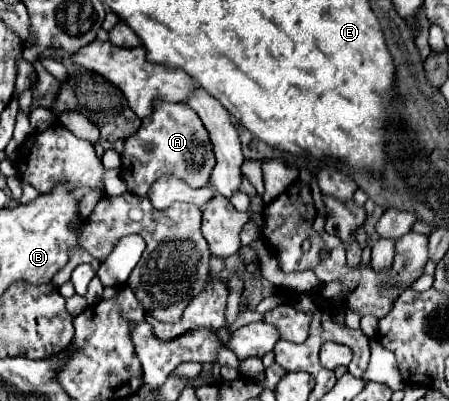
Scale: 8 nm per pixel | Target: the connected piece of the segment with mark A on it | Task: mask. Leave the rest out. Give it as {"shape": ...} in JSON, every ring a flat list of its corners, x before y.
{"shape":[[157,101,153,113,143,119,137,133,125,139,125,149,121,155,121,179,135,195,147,195,149,187,163,175,183,179,191,187,205,187,209,185,213,165,213,145,197,113,193,113,187,103]]}

